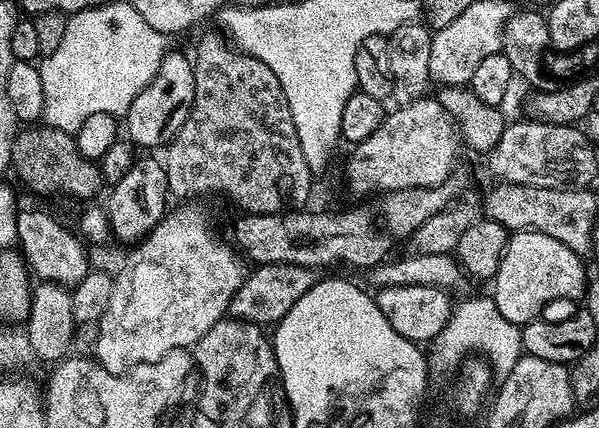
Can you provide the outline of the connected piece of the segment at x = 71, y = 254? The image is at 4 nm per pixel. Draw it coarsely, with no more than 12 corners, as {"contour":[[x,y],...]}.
{"contour":[[41,209],[18,212],[16,244],[38,282],[78,285],[90,250]]}

